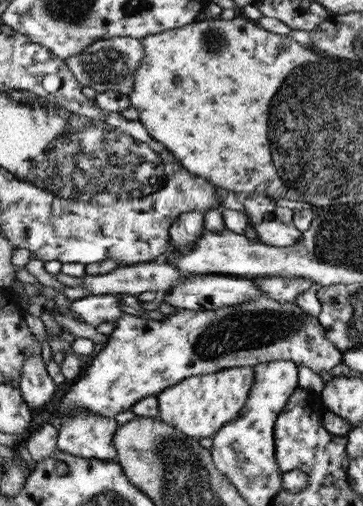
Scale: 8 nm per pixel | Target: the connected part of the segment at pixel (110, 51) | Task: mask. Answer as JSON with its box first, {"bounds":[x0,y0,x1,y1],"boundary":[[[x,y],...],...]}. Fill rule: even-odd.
{"bounds":[67,36,147,95],"boundary":[[[122,36],[96,41],[86,51],[72,56],[67,62],[85,87],[94,88],[99,93],[118,91],[124,95],[131,95],[136,90],[137,76],[146,58],[147,49],[142,39]]]}

